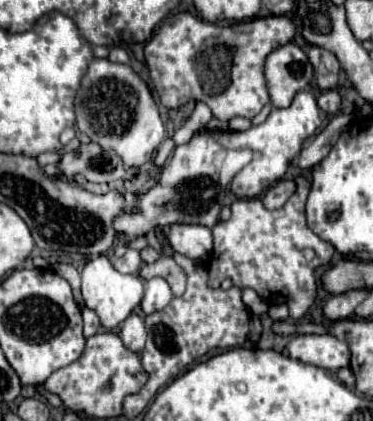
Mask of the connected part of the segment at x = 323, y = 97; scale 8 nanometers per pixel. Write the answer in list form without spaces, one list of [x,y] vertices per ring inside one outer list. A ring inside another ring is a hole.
[[[335,89],[323,91],[323,93],[319,95],[319,99],[317,99],[317,105],[319,105],[323,111],[327,111],[327,113],[337,113],[337,111],[339,111],[339,105],[341,105],[341,97],[339,97],[339,93],[337,93]]]

